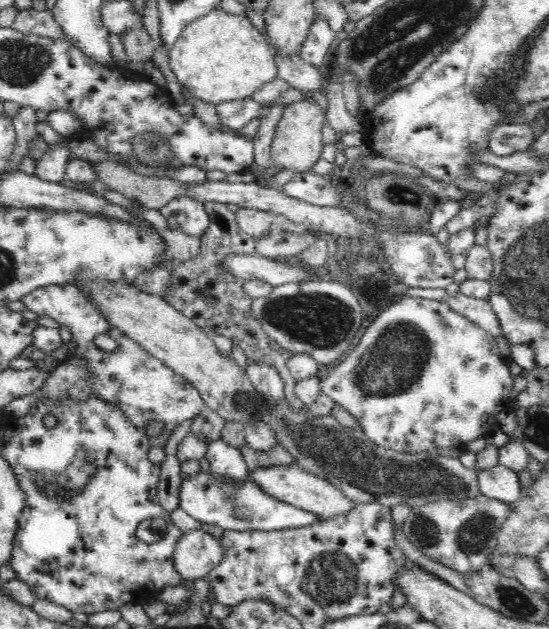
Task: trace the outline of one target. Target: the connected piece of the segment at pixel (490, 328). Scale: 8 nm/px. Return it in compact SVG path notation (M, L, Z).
M461 293L454 297L447 297L445 301L452 310L475 322L480 328L492 334L492 336L497 338L502 335L501 324L497 314L487 298L477 299Z

